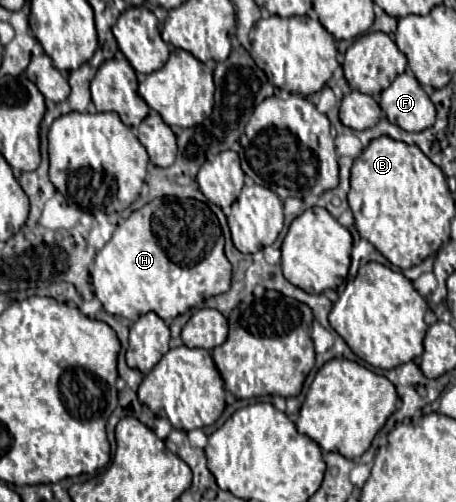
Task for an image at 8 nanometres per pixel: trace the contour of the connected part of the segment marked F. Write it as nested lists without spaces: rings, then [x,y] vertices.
[[[404,72],[400,74],[380,96],[380,108],[384,110],[386,118],[392,124],[398,124],[400,128],[404,128],[406,132],[422,132],[426,128],[430,128],[436,120],[436,108],[430,102],[430,98],[426,96],[426,92],[422,90],[422,86],[418,84],[418,80],[410,74]]]

